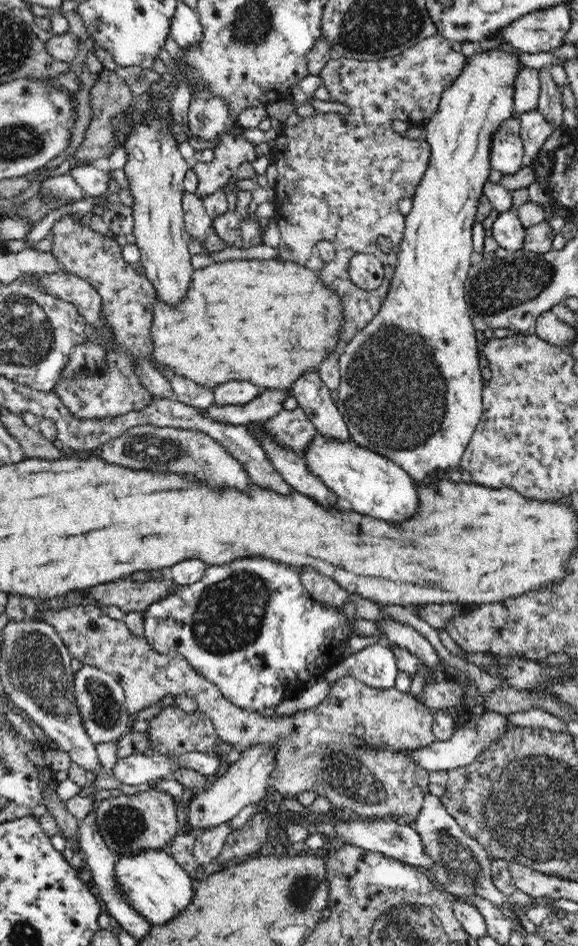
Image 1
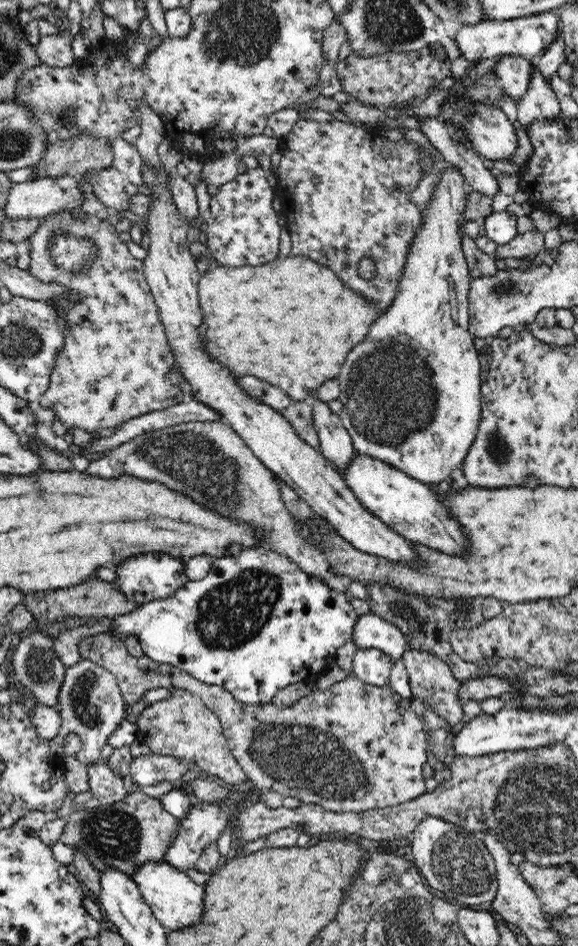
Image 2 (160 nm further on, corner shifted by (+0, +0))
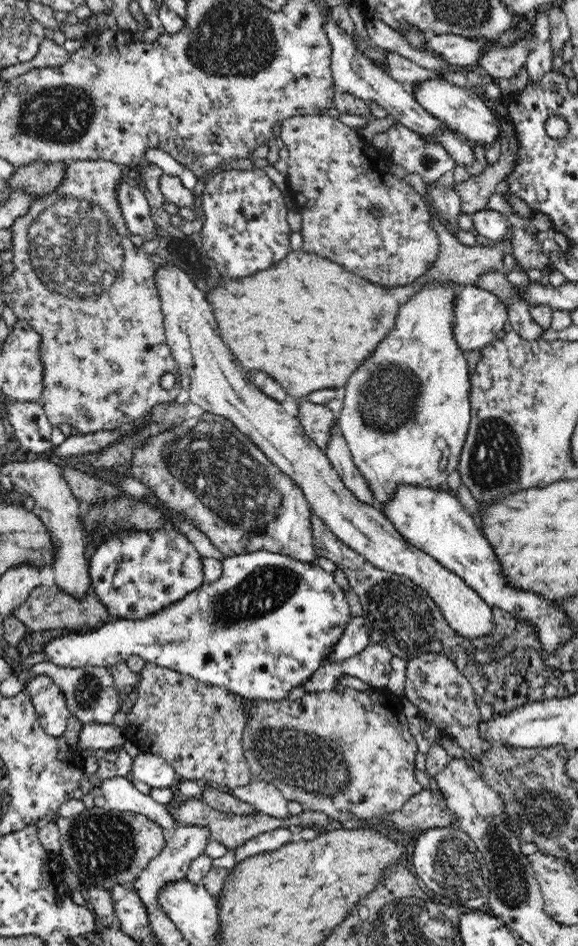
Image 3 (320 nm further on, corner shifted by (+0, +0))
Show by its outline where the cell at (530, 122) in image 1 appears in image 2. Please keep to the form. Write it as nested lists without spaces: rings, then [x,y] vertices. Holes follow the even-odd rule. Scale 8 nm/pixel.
[[[532,62],[531,80],[524,97],[516,102],[518,118],[516,124],[523,131],[526,124],[536,119],[554,119],[561,114],[559,95],[550,88],[550,84],[540,73],[538,64]]]

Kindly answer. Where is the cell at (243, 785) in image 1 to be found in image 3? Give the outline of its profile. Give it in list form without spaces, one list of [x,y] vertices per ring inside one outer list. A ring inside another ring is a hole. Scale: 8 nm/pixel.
[[[178,824],[174,832],[166,838],[164,848],[160,851],[158,856],[155,856],[148,864],[146,868],[138,875],[138,878],[134,880],[129,886],[132,891],[136,891],[136,895],[140,897],[144,909],[151,911],[159,906],[159,894],[160,891],[170,883],[182,880],[198,855],[202,855],[202,850],[206,848],[208,844],[208,829],[206,827],[200,827],[198,825],[180,825]]]

